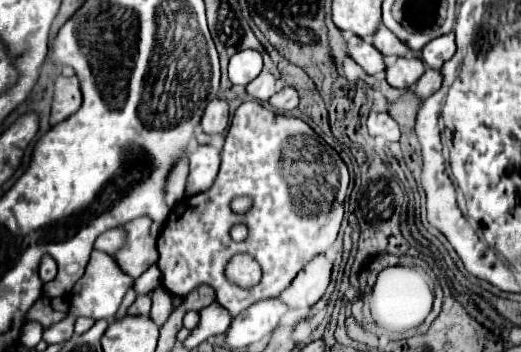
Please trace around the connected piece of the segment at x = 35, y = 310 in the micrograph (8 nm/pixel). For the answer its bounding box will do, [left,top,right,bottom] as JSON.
[26,295,66,329]

